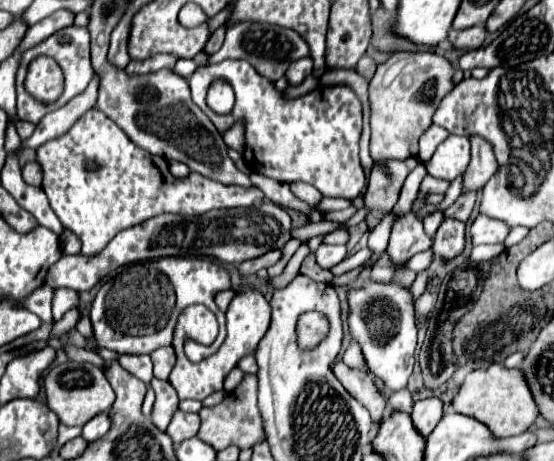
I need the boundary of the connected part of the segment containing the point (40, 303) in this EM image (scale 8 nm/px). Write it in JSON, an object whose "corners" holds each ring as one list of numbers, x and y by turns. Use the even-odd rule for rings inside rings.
{"corners":[[43,284,41,288,37,288,27,300,25,300,25,306,27,310,35,312,43,322,53,322,53,316,51,316,51,298,53,298,53,288]]}

